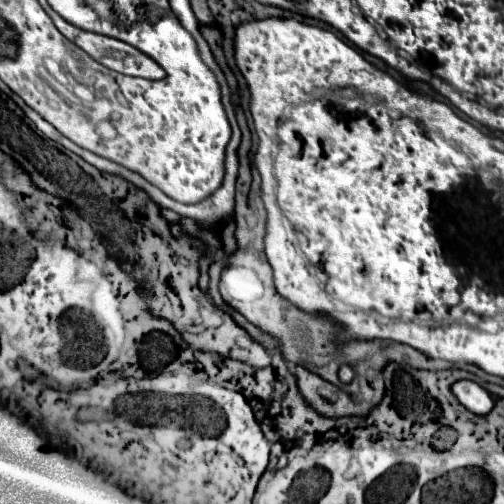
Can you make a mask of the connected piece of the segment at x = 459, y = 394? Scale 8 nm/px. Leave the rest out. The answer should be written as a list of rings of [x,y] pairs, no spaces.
[[[458,380],[458,382],[454,382],[452,384],[452,392],[474,414],[484,416],[484,414],[488,414],[494,408],[492,396],[480,384],[476,384],[472,380]]]

